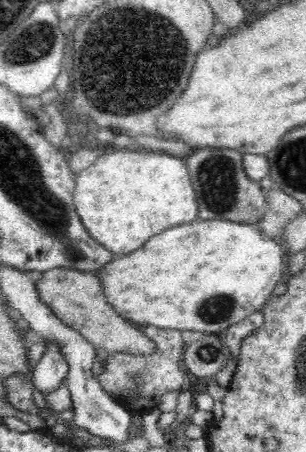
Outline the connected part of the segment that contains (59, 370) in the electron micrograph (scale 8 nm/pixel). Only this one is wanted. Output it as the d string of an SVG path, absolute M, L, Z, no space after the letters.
M45 343L47 351L43 358L34 366L32 380L37 392L51 394L62 384L66 384L68 364L57 345Z

